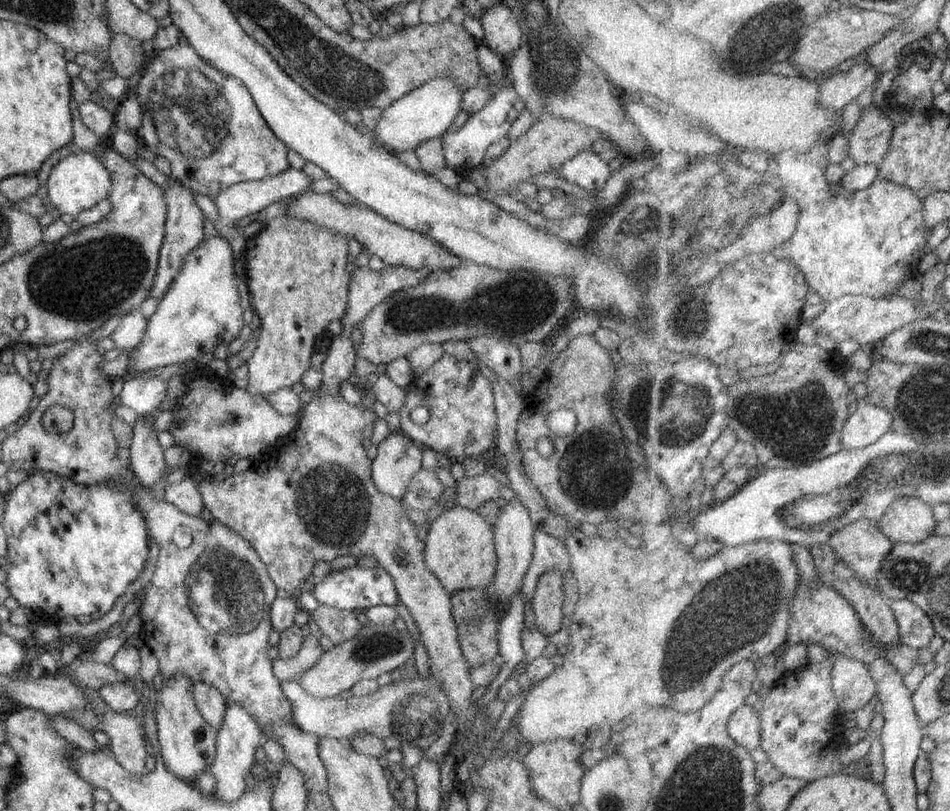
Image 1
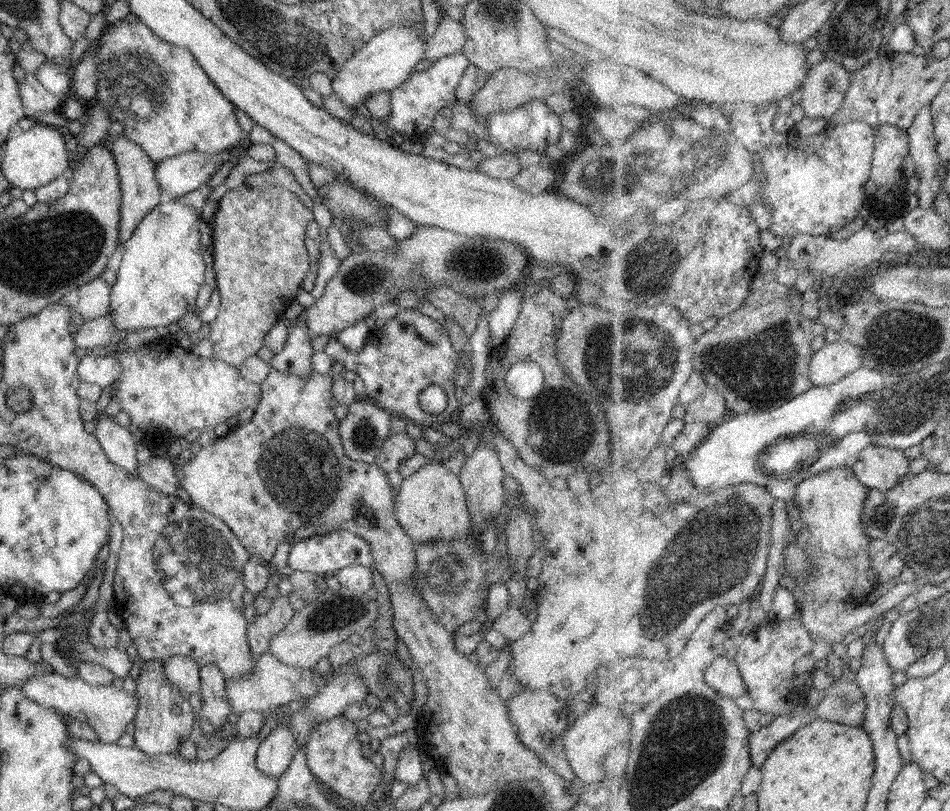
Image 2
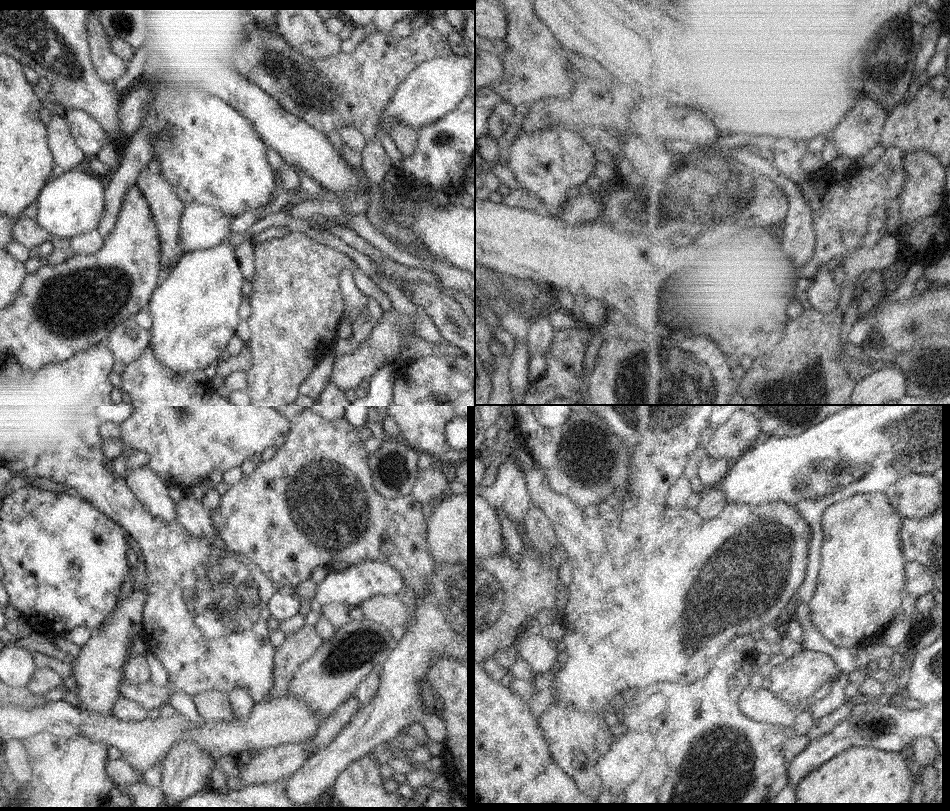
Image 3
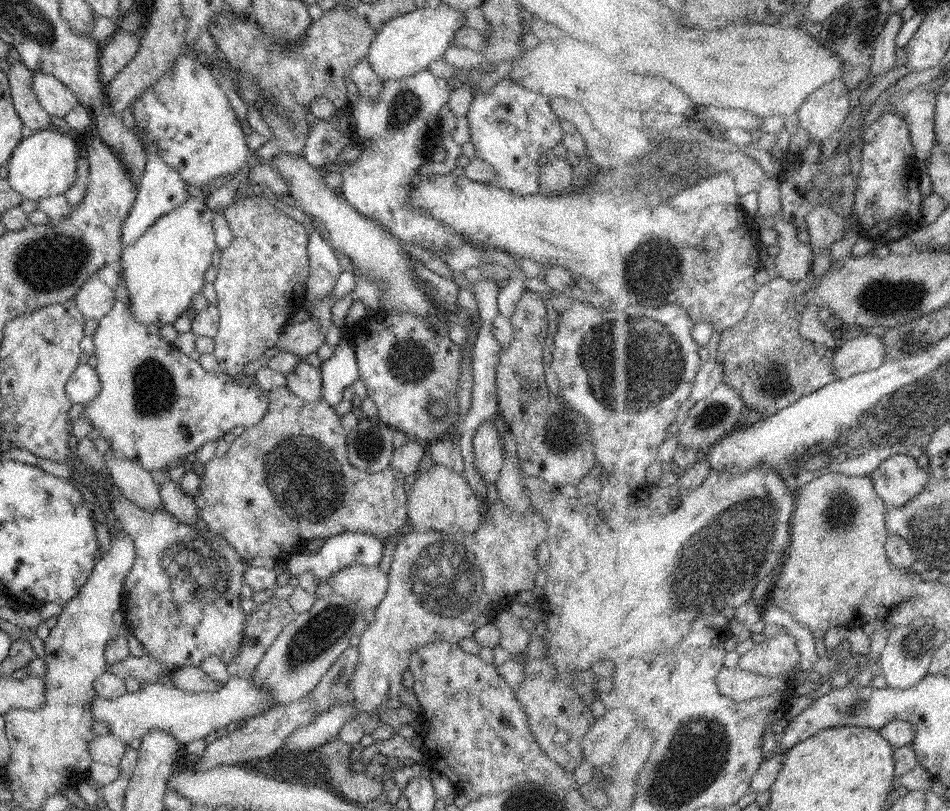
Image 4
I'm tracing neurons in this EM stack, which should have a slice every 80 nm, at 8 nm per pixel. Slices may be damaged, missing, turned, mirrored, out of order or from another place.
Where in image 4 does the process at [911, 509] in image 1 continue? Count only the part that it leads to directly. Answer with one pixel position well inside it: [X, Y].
[899, 480]

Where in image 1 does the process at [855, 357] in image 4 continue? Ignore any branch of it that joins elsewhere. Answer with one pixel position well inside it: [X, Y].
[870, 424]

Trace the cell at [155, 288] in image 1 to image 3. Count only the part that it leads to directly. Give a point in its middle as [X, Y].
[166, 208]

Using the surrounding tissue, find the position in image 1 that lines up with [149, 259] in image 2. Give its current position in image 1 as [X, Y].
[192, 288]

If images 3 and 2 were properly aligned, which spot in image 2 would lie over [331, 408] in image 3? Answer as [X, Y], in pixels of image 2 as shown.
[305, 374]

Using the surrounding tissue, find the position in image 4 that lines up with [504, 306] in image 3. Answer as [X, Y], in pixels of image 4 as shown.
[472, 279]

